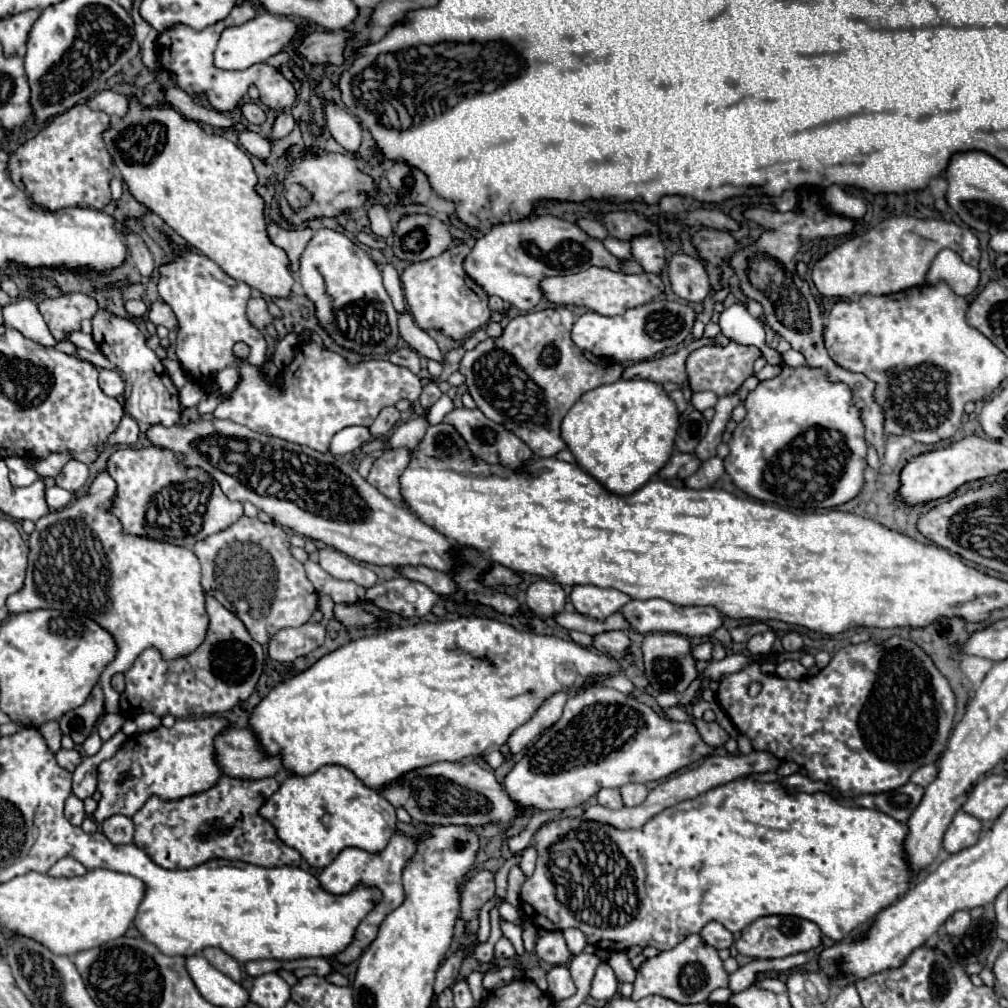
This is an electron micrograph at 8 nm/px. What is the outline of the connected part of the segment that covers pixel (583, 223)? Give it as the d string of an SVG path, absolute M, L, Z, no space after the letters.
M581 218L581 220L577 220L577 226L581 228L581 230L585 230L591 238L597 238L597 240L603 240L605 236L607 236L607 232L605 232L605 228L597 222L597 220L589 220L589 218Z

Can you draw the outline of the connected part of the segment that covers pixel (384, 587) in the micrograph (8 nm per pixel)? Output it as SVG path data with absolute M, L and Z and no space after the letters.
M393 578L369 588L365 600L379 606L385 612L413 618L429 614L431 608L441 600L441 596L421 582Z

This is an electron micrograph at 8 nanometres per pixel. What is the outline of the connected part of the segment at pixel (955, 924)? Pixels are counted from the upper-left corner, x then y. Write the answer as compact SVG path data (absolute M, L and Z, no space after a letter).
M955 912L947 922L945 922L945 930L951 936L961 936L967 932L967 928L971 926L971 916L969 912Z

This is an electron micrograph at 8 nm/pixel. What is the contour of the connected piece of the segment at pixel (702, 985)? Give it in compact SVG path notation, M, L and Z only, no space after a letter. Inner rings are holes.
M691 934L675 948L665 950L659 956L649 958L641 964L641 968L637 970L635 990L631 998L641 1000L645 996L659 994L679 1004L699 1004L699 1002L707 1002L709 994L715 988L725 988L725 984L727 984L725 968L717 950L709 946L699 934Z

